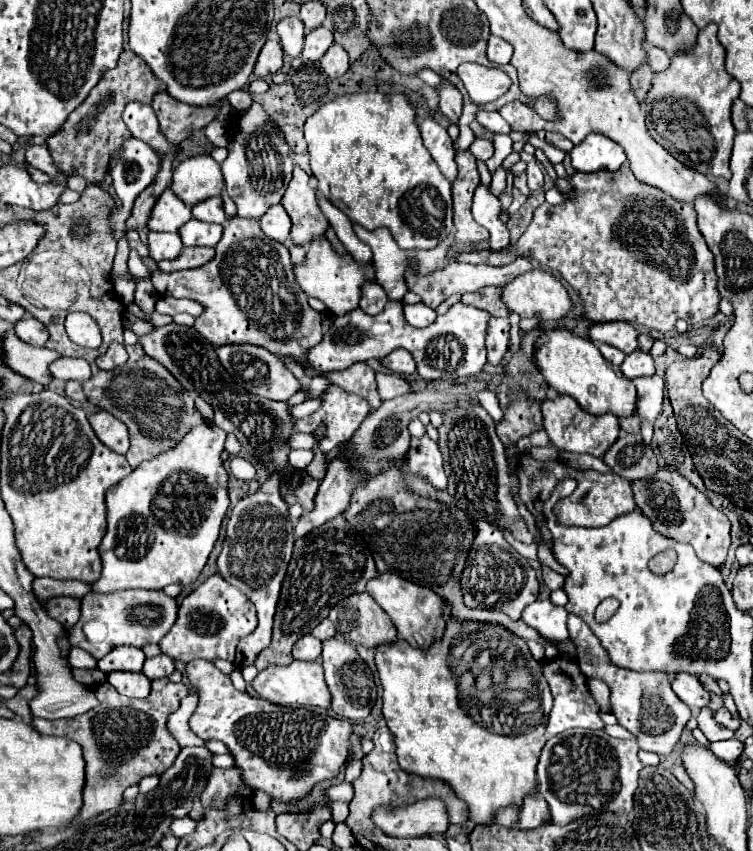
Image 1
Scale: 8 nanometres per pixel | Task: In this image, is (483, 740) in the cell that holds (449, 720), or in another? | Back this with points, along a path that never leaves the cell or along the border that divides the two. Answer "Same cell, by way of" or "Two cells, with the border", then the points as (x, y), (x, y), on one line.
Same cell, by way of (464, 730)

